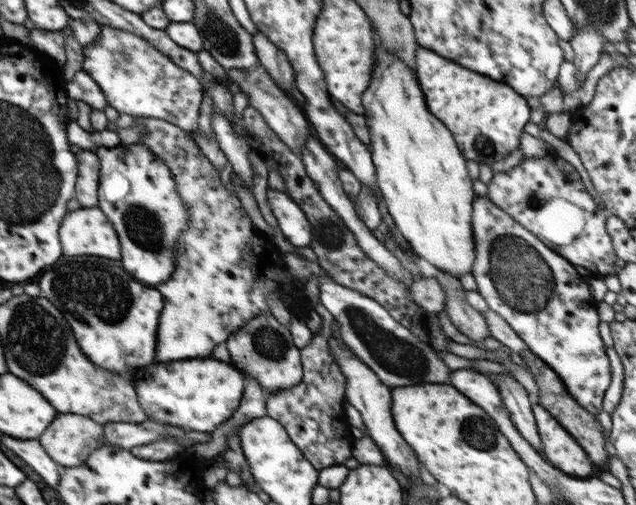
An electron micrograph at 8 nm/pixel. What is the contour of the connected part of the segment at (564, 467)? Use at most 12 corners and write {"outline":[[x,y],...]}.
{"outline":[[533,404],[543,457],[563,474],[596,474],[585,450]]}

